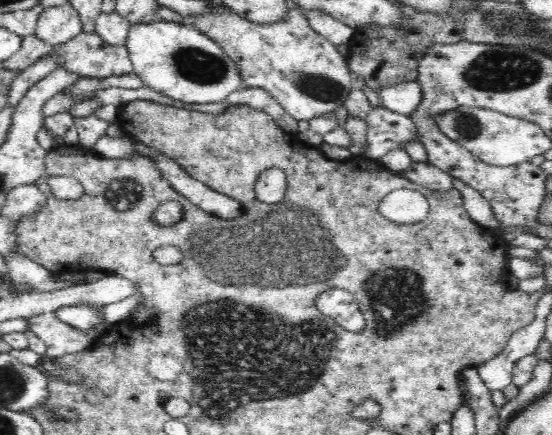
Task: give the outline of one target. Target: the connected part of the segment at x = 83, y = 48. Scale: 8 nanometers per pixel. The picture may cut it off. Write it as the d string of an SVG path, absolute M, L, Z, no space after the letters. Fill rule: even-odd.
M80 34L70 42L54 47L61 52L59 62L70 72L92 79L105 79L134 73L127 46L112 46L96 34Z

